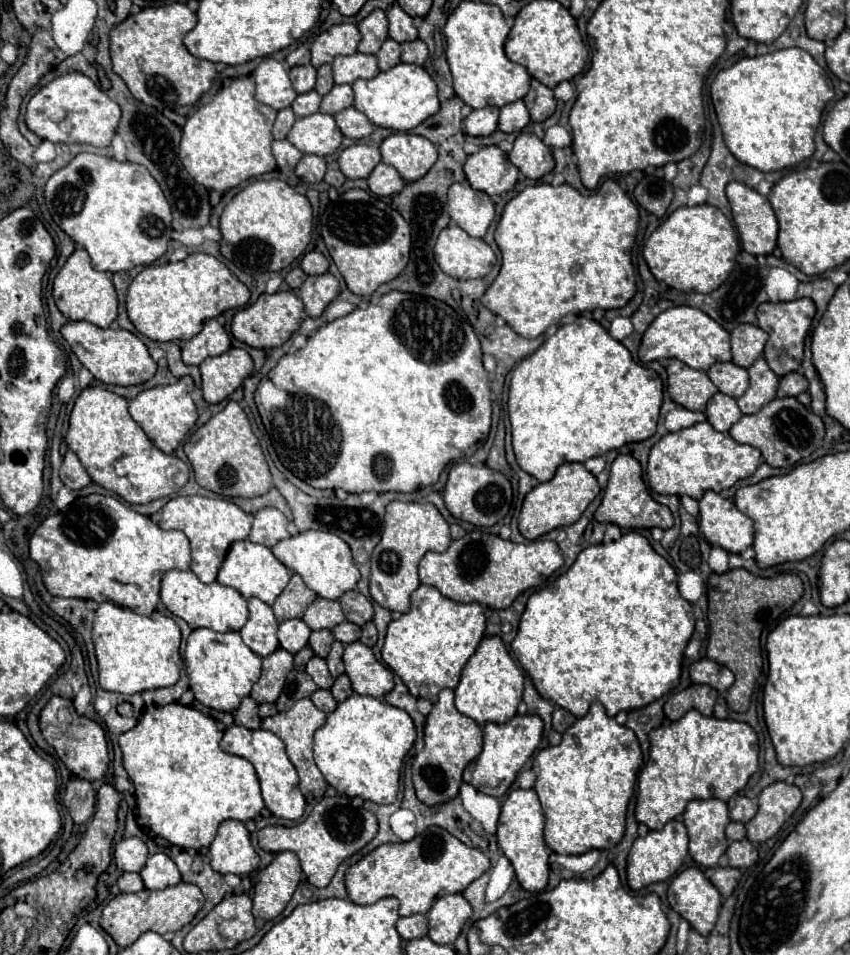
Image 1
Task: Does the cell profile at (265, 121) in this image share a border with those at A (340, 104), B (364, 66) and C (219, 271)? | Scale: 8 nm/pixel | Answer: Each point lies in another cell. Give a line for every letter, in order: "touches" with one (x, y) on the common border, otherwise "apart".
A: apart
B: apart
C: apart

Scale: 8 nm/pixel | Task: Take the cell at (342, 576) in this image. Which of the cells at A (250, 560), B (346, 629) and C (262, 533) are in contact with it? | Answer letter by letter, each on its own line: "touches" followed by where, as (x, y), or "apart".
A: touches (279, 561)
B: apart
C: touches (279, 540)

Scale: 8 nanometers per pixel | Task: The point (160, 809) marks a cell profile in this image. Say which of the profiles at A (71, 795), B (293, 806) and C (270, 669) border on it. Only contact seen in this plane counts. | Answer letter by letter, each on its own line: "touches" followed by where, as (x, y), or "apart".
A: apart
B: touches (240, 756)
C: apart

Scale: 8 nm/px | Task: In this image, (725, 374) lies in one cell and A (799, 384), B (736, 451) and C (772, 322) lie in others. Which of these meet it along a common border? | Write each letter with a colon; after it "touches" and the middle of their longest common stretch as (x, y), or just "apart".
A: apart
B: apart
C: apart

